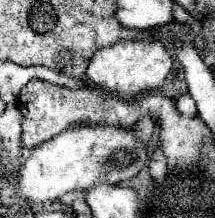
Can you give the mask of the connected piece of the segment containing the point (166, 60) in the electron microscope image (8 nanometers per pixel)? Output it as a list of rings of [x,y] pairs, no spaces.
[[[142,35],[136,39],[124,39],[114,43],[112,47],[104,47],[96,51],[88,63],[86,75],[92,83],[96,83],[100,89],[118,93],[122,97],[134,97],[144,91],[152,91],[160,87],[166,79],[166,75],[172,69],[172,57],[166,51],[166,47],[152,35]]]

